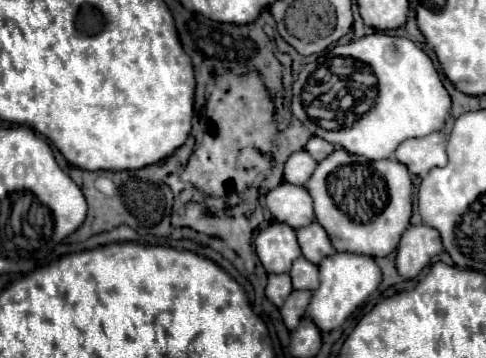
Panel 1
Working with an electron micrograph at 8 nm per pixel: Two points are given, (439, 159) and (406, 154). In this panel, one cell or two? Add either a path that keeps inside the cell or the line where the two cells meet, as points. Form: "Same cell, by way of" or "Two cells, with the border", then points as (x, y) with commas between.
Same cell, by way of (423, 152)

